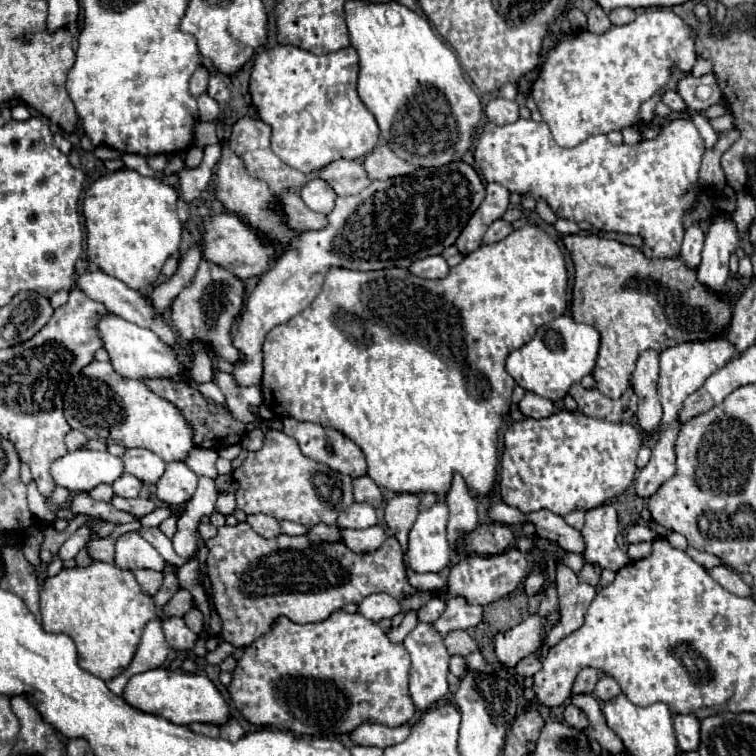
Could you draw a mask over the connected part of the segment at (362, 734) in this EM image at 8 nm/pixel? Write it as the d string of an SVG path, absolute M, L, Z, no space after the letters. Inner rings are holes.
M362 724L350 732L350 740L356 746L378 746L378 748L388 748L392 744L398 744L406 740L410 734L410 726L398 726L398 728L388 728L380 724Z

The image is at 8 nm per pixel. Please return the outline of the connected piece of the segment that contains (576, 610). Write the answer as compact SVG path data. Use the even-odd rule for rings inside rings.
M556 561L556 586L560 602L560 622L548 634L548 640L542 648L542 660L546 658L554 644L558 644L562 638L566 638L568 634L582 626L584 614L596 596L594 586L578 582L576 574L560 561Z

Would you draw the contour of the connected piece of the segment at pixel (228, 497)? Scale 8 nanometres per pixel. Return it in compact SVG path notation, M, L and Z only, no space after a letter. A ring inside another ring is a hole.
M230 486L226 492L222 492L222 494L220 494L220 498L218 498L218 502L216 502L216 512L224 514L224 516L228 516L228 514L232 514L232 512L236 510L234 490L236 490L236 486Z

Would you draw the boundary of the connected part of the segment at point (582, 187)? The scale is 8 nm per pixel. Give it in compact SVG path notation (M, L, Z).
M678 118L664 124L656 138L640 140L638 144L612 144L604 134L590 136L574 148L562 148L554 142L552 132L546 122L516 120L506 126L496 126L486 122L484 130L474 148L474 160L486 182L498 182L508 192L522 196L532 196L534 200L544 200L554 210L558 218L568 218L572 222L586 220L594 228L604 232L636 234L644 240L642 254L650 260L670 258L680 254L684 238L684 216L694 210L702 186L698 184L698 168L704 156L704 140L690 118Z

